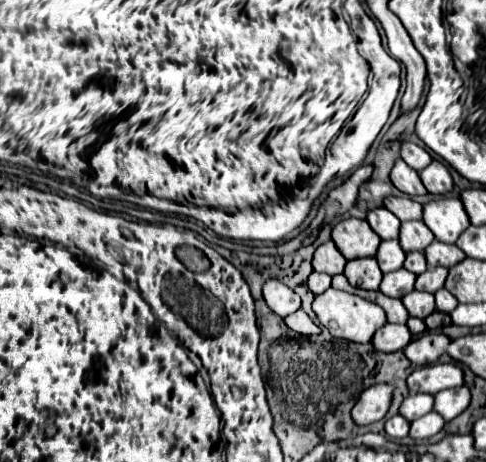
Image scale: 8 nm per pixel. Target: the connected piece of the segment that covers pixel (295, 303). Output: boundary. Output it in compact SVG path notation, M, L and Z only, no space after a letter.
M269 279L263 285L263 297L265 297L269 309L273 313L277 313L279 317L291 315L293 311L297 311L301 307L301 297L287 285L279 283L277 279Z

